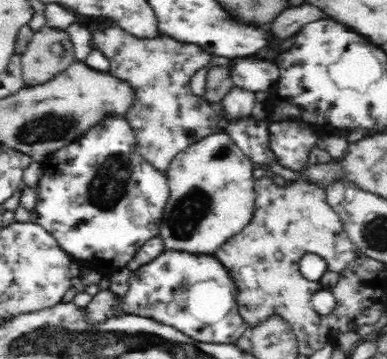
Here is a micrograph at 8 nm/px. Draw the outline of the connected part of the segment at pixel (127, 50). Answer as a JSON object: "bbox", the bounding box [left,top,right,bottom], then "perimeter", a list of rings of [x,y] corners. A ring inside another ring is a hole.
{"bbox":[94,22,220,172],"perimeter":[[[114,22],[98,25],[94,29],[94,47],[109,61],[107,72],[114,78],[129,85],[133,93],[133,102],[125,111],[125,118],[134,129],[138,142],[137,152],[161,172],[165,172],[173,157],[207,135],[220,131],[219,114],[213,104],[192,93],[190,78],[208,65],[210,54],[190,43],[181,43],[166,34],[155,39],[137,39],[126,33]]]}

